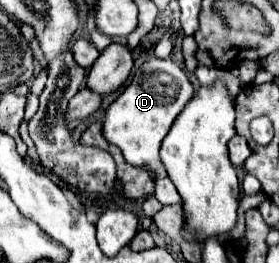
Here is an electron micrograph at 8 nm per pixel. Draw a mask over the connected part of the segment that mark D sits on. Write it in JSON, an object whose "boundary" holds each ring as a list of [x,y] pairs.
{"boundary":[[[149,59],[137,67],[125,91],[107,107],[103,117],[103,137],[123,151],[123,157],[135,165],[145,167],[155,179],[165,177],[159,159],[161,141],[169,133],[173,121],[195,95],[185,71],[171,59]]]}

